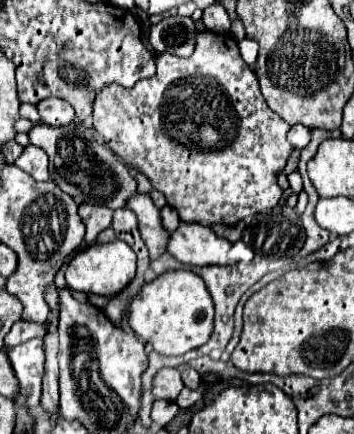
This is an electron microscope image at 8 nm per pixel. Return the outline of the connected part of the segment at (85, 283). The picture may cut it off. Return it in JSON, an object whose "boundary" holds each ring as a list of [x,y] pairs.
{"boundary":[[[117,239],[111,243],[93,243],[85,251],[79,251],[71,259],[71,263],[65,271],[65,279],[67,279],[67,285],[75,291],[95,293],[95,295],[111,295],[111,293],[117,293],[123,287],[127,287],[127,283],[135,277],[135,271],[137,271],[135,251],[127,243]]]}

